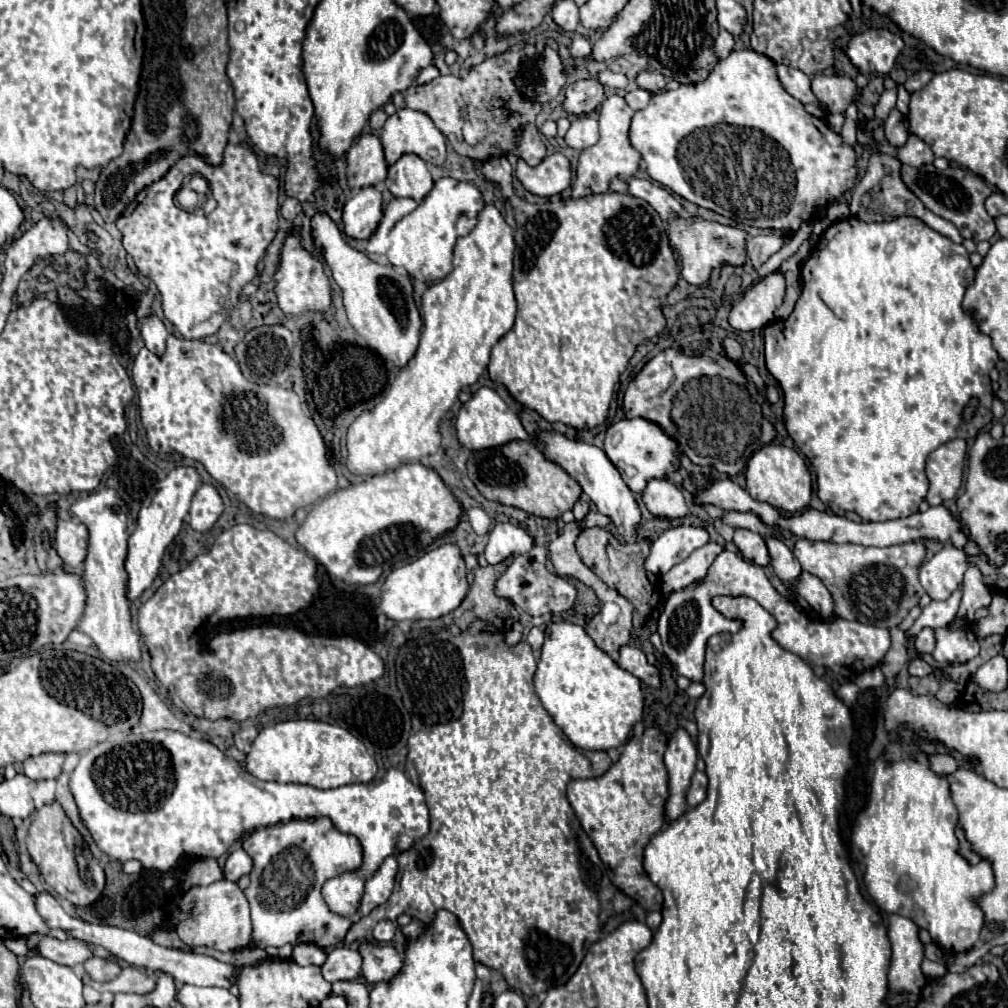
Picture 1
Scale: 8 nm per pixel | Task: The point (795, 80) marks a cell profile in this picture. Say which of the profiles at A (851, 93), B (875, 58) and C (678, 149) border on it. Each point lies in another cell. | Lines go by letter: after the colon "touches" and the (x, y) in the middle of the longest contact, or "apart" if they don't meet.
A: touches (812, 91)
B: apart
C: touches (785, 89)

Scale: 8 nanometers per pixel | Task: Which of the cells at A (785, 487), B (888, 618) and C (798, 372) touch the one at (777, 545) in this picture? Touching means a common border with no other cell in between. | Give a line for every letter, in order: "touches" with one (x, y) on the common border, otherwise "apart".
A: apart
B: touches (797, 560)
C: apart

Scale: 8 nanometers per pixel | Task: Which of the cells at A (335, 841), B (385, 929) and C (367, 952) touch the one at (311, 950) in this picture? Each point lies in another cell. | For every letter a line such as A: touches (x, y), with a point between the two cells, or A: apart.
A: touches (311, 943)
B: apart
C: apart

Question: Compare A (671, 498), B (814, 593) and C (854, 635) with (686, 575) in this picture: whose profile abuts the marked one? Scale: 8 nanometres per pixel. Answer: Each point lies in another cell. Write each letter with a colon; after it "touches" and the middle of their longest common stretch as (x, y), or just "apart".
A: apart
B: apart
C: touches (708, 566)

